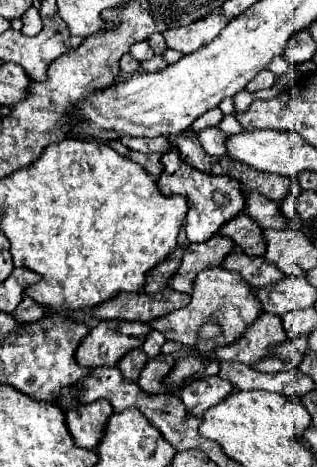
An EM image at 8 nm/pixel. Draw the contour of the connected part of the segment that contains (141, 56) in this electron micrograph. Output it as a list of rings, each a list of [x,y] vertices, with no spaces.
[[[137,42],[137,44],[133,44],[131,46],[131,50],[129,50],[129,54],[141,64],[143,60],[149,60],[151,56],[153,56],[153,52],[151,52],[151,46],[147,44],[147,42]]]

